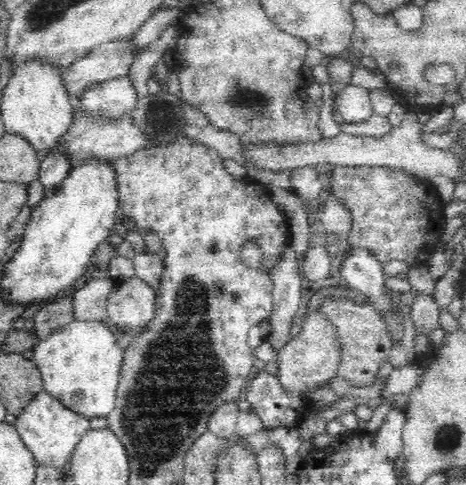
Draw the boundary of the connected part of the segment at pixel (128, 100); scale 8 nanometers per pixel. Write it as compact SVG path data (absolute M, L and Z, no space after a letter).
M128 77L88 87L82 100L82 112L117 115L137 106L136 95Z

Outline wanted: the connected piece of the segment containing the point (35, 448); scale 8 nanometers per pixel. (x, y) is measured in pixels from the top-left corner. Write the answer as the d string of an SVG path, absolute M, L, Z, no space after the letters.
M44 384L36 394L21 408L15 416L15 428L22 441L28 445L38 466L60 468L72 454L80 442L80 438L91 429L90 417L68 407L60 397L48 391Z

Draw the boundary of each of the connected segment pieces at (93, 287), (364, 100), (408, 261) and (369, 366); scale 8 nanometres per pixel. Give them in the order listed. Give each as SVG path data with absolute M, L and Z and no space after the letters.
M108 276L95 278L86 282L82 289L73 291L74 306L76 307L74 318L109 322L107 306L110 293L117 282Z
M347 84L334 95L336 107L346 122L364 122L373 114L369 90Z
M333 165L329 176L329 191L342 198L351 210L352 224L344 236L348 244L367 248L378 262L402 262L406 275L414 268L428 265L442 238L446 219L443 214L446 202L438 195L429 177L384 165Z
M336 297L324 302L322 308L328 313L328 317L338 325L340 339L344 345L342 348L344 356L342 356L338 376L348 378L354 387L373 384L380 364L390 356L393 343L386 322L383 322L376 306L373 306L368 300L355 302L349 297Z

